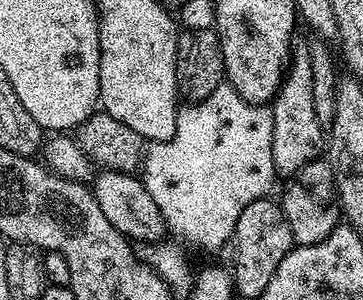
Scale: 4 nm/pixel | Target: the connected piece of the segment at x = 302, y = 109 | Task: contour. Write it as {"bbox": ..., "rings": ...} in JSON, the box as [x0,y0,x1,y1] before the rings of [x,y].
{"bbox":[270,45,325,176],"rings":[[[296,45],[291,51],[291,61],[287,64],[287,75],[283,78],[281,88],[270,103],[273,116],[273,164],[280,175],[290,176],[298,172],[302,166],[316,161],[325,146],[325,128],[317,120],[317,112],[313,108],[313,63],[311,63],[312,47]]]}

